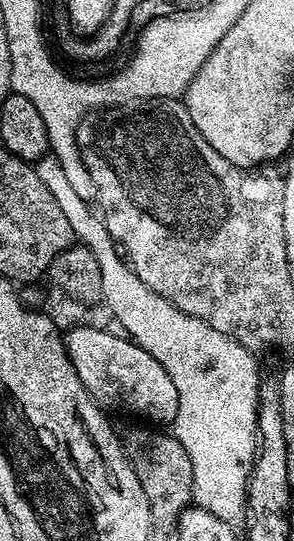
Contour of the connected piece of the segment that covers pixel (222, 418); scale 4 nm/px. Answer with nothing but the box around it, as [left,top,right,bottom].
[33,152,261,523]

